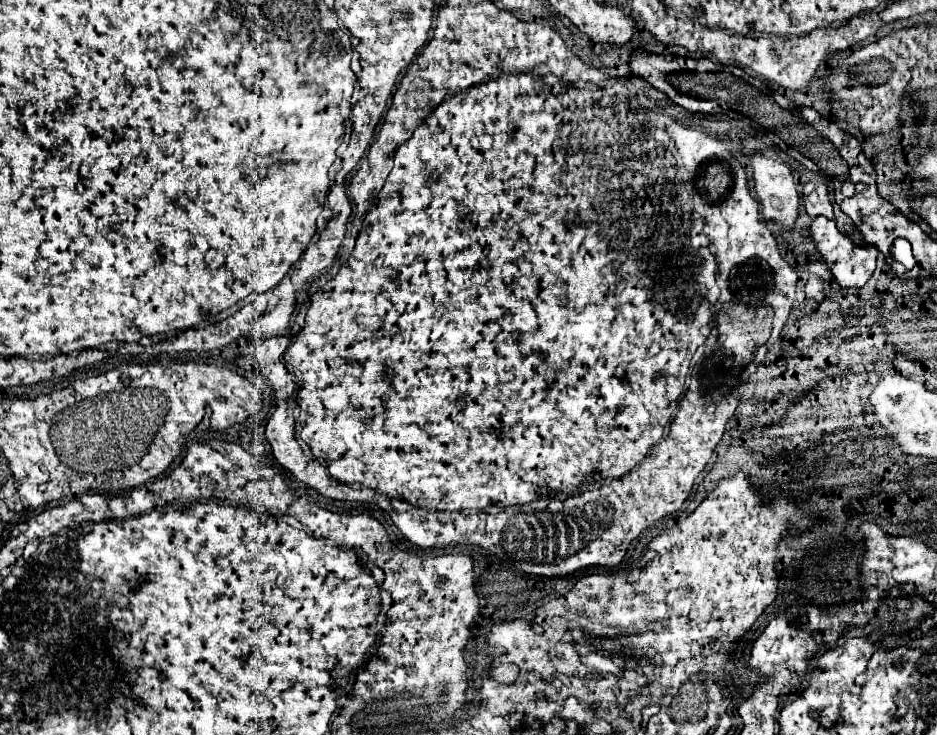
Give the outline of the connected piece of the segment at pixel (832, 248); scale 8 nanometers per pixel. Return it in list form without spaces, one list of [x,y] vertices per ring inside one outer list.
[[[819,216],[812,221],[810,233],[812,233],[812,239],[816,243],[817,250],[824,255],[824,261],[832,269],[840,287],[862,287],[862,285],[866,285],[866,281],[872,277],[872,273],[876,269],[876,249],[854,245],[846,235],[838,231],[834,220],[824,216]]]

